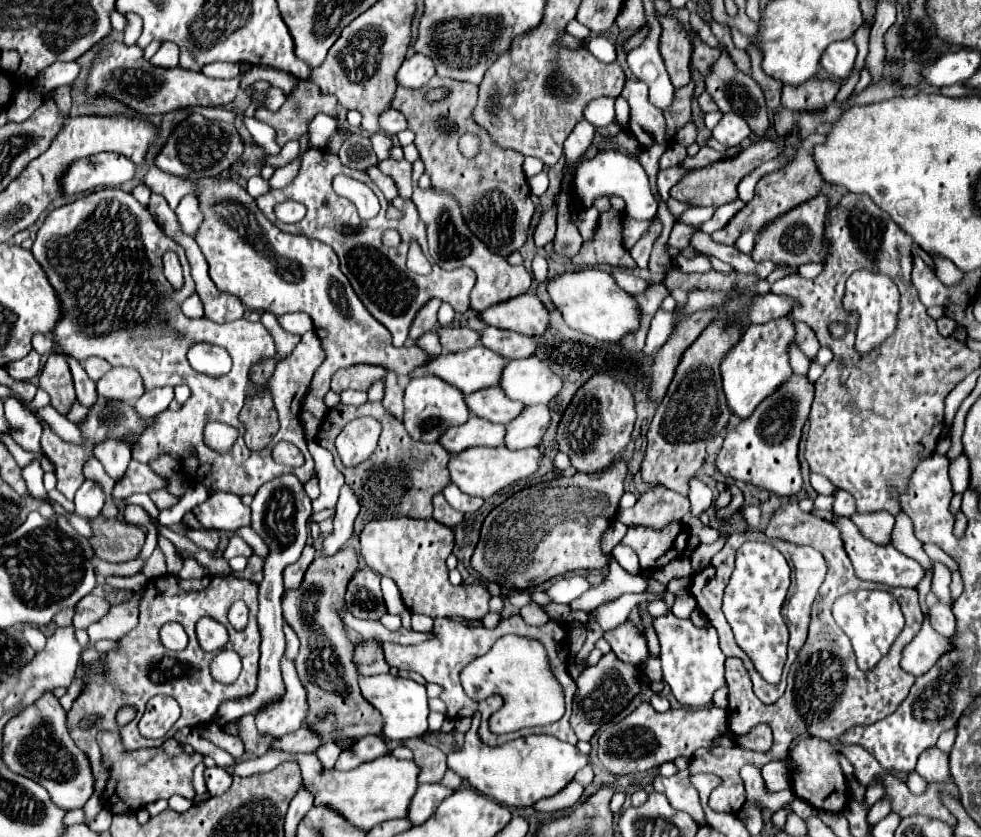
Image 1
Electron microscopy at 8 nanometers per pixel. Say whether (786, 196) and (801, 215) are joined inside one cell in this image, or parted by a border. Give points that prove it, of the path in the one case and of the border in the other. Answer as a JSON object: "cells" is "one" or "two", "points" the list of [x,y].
{"cells":"two","points":[[771,222],[781,217],[782,214],[788,213],[788,210],[809,201],[818,192]]}

